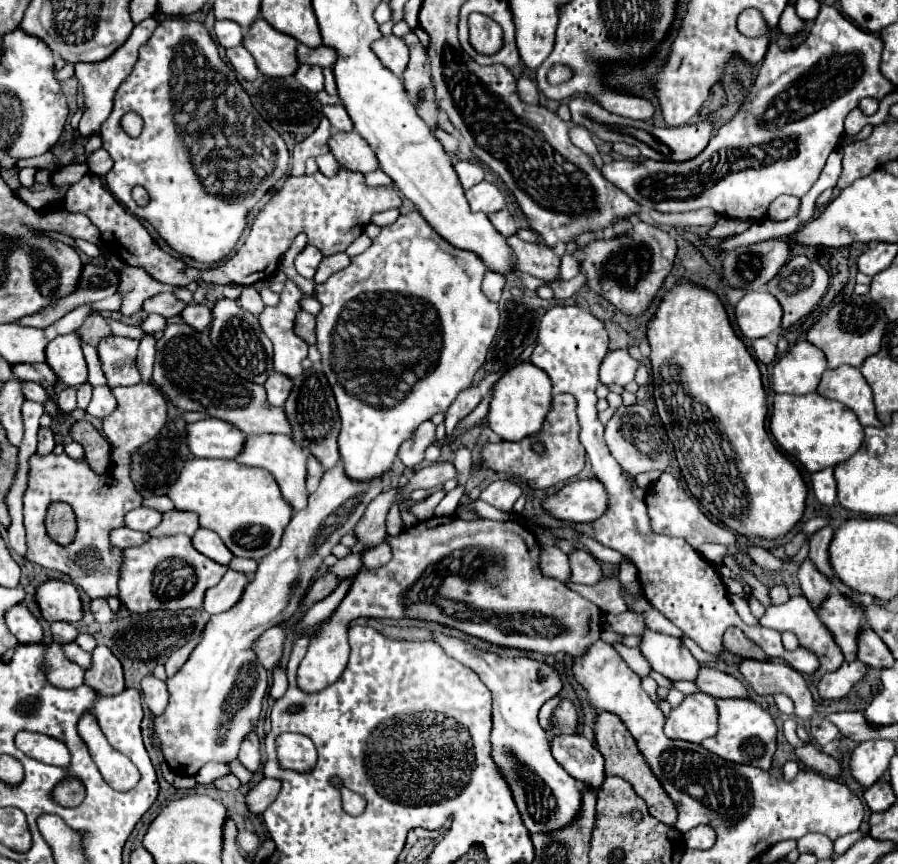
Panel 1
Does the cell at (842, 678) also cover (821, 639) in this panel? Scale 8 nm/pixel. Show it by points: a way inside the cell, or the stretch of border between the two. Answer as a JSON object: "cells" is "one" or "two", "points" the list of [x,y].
{"cells":"two","points":[[816,684],[819,684],[821,677],[824,677],[825,673],[833,672],[834,670],[840,668],[844,660]]}

